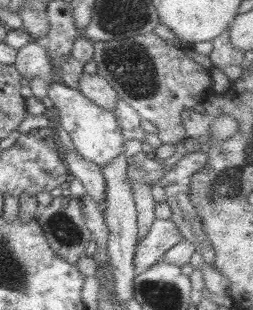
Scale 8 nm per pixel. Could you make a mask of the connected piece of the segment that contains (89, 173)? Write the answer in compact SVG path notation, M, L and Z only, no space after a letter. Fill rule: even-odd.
M65 152L65 166L71 178L77 178L83 184L87 195L99 203L101 210L105 201L105 178L103 178L102 168L83 157L79 157L75 152Z

